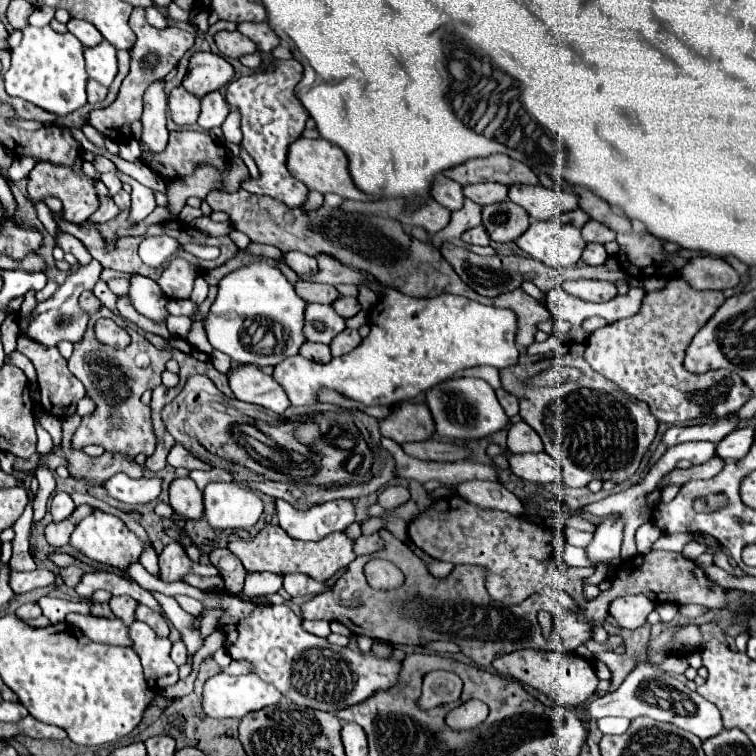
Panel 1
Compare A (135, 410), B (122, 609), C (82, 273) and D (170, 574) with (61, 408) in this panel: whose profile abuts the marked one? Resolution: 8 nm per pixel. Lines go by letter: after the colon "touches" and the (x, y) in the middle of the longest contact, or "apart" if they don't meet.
A: touches (77, 377)
B: apart
C: touches (36, 342)
D: apart

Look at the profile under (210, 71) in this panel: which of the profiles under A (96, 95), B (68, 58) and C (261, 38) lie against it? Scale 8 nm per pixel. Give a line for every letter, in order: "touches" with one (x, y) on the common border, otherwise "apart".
A: apart
B: apart
C: apart

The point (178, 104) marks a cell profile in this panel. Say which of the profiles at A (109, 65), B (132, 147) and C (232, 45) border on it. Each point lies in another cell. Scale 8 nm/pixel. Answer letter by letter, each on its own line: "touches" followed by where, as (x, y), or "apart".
A: apart
B: apart
C: apart

